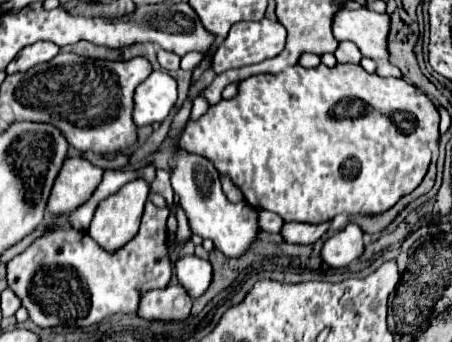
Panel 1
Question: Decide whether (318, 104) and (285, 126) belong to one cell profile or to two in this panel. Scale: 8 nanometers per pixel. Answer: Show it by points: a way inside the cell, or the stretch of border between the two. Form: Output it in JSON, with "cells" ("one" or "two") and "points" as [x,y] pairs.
{"cells":"one","points":[[303,114]]}

